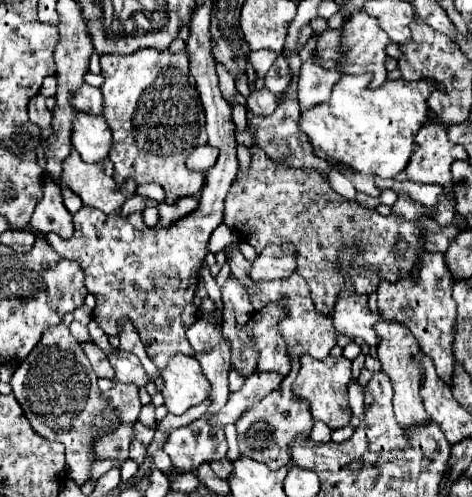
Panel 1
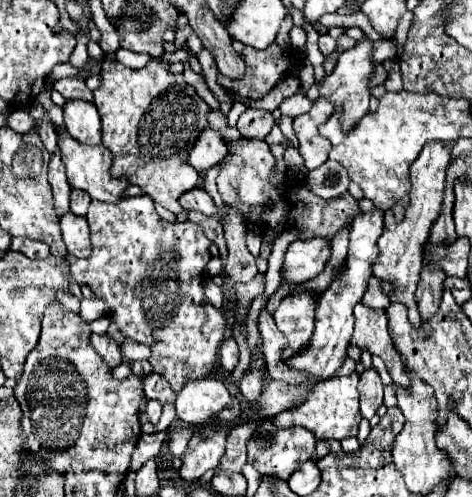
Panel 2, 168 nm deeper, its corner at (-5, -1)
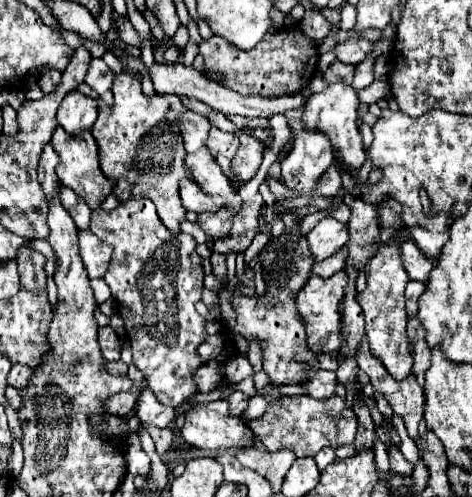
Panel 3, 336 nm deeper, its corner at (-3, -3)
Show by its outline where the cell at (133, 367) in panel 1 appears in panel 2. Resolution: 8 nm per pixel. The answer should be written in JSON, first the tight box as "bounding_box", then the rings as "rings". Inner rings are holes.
{"bounding_box":[143,372,175,404],"rings":[[[151,372],[143,378],[143,392],[147,398],[157,398],[161,402],[171,402],[171,404],[175,402],[175,392],[171,390],[169,382],[155,372]]]}

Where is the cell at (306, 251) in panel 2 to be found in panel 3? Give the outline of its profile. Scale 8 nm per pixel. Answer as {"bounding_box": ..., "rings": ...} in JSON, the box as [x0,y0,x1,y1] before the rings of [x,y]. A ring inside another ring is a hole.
{"bounding_box":[309,216,349,262],"rings":[[[327,216],[323,218],[309,234],[309,248],[311,248],[311,256],[321,262],[329,256],[333,256],[339,248],[343,248],[349,240],[349,232],[347,232],[347,224],[337,222],[335,218]]]}

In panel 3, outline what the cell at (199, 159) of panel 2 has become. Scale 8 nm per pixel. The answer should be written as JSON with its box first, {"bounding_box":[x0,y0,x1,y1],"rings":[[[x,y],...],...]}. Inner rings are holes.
{"bounding_box":[179,110,209,152],"rings":[[[191,110],[181,114],[179,120],[179,128],[181,128],[181,136],[183,136],[183,144],[187,152],[195,152],[201,146],[205,146],[205,140],[209,136],[209,120],[201,114],[195,114]]]}

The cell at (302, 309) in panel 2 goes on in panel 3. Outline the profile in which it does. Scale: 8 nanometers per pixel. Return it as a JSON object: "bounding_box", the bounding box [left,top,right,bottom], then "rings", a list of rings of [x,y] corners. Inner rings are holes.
{"bounding_box":[297,270,345,352],"rings":[[[345,270],[335,272],[331,278],[311,276],[309,282],[301,288],[297,296],[297,308],[301,312],[301,318],[307,326],[307,342],[313,352],[335,352],[341,348],[341,316],[339,316],[339,304],[341,296],[345,296]]]}

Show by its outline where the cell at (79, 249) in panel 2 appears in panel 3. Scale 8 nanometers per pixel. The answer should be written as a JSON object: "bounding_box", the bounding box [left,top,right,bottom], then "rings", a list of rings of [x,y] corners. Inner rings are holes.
{"bounding_box":[79,232,111,278],"rings":[[[79,232],[79,248],[81,248],[81,258],[83,264],[89,272],[89,278],[103,278],[105,268],[109,266],[111,260],[111,248],[109,244],[97,240],[93,232]]]}

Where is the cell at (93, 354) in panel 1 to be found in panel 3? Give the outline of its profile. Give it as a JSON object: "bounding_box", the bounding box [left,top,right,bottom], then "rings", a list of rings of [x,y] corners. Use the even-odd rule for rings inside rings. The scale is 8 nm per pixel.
{"bounding_box":[97,326,121,360],"rings":[[[101,326],[97,340],[99,340],[101,354],[105,360],[119,360],[121,358],[121,342],[111,326]]]}

